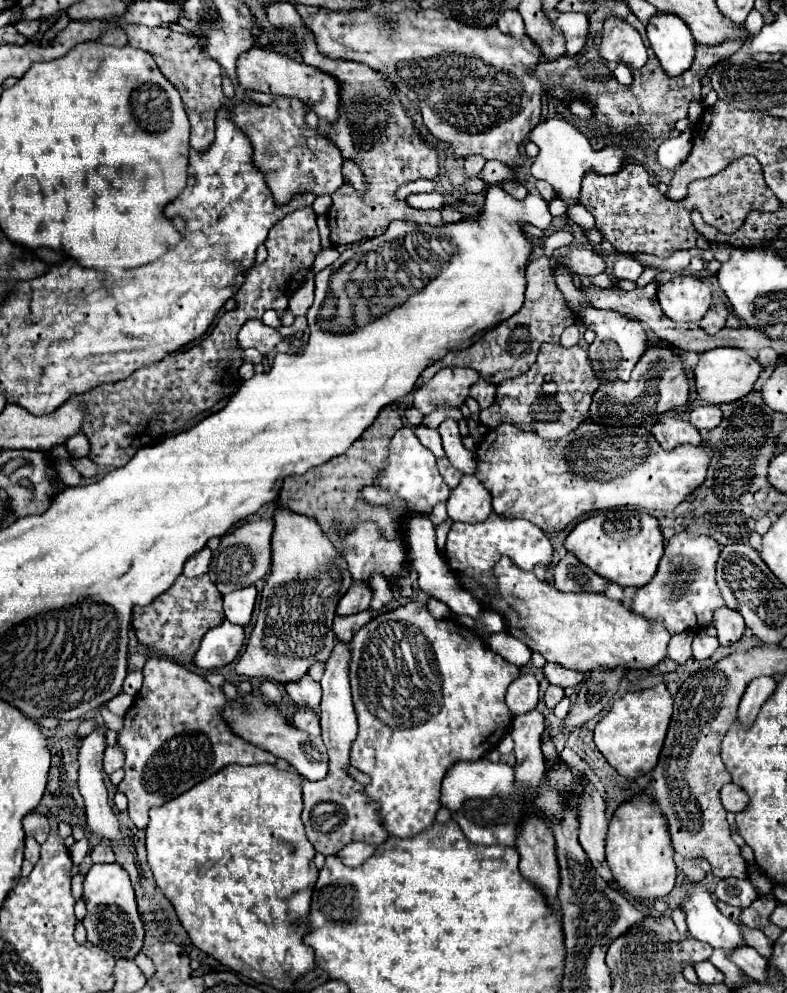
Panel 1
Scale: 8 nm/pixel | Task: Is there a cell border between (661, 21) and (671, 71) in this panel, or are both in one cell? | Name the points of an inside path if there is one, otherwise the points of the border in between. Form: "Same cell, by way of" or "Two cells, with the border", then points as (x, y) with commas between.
Same cell, by way of (676, 50)

